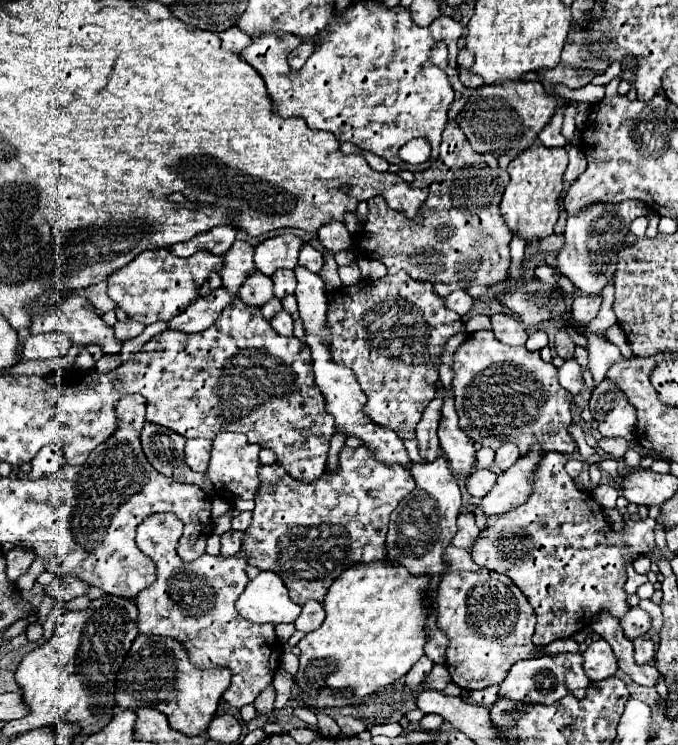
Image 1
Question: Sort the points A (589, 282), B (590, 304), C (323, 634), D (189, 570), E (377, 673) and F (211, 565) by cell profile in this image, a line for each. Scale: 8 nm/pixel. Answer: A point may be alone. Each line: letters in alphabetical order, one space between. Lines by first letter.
A
B
C E
D F

